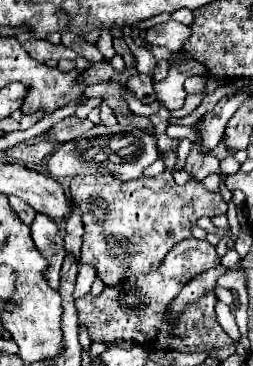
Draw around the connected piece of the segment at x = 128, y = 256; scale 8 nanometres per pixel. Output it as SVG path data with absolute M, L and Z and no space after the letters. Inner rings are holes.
M170 170L154 178L142 176L128 182L108 174L74 176L70 196L82 212L84 224L80 262L94 266L104 284L120 284L120 280L156 270L174 244L192 238L190 230L198 218L212 218L228 210L220 194L208 192L200 182L178 186Z

